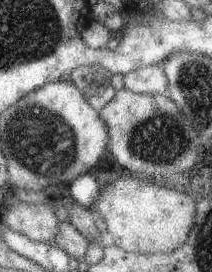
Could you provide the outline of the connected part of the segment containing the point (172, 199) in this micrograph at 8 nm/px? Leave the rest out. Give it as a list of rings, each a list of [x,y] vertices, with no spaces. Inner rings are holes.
[[[124,174],[116,182],[112,182],[100,190],[98,198],[92,209],[99,218],[103,218],[108,226],[107,239],[115,248],[120,248],[128,253],[149,254],[156,252],[172,252],[180,244],[186,242],[196,215],[196,198],[188,196],[174,189],[156,184],[154,179],[146,181],[143,176],[133,178],[129,174]]]

